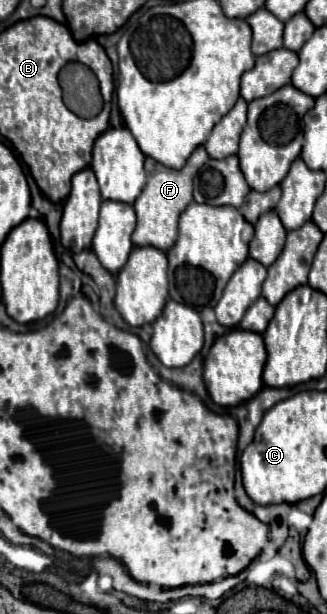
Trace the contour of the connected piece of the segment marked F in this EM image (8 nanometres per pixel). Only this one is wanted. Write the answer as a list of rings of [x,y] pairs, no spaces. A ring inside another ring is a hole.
[[[198,146],[184,168],[174,170],[174,168],[166,168],[160,162],[146,158],[146,174],[148,174],[148,182],[146,188],[142,190],[142,194],[136,198],[134,202],[134,210],[138,216],[138,224],[136,230],[132,234],[132,242],[134,246],[154,246],[162,252],[170,250],[178,238],[178,218],[184,212],[184,208],[192,202],[192,180],[194,174],[200,170],[200,166],[208,160],[208,154],[202,146]]]

